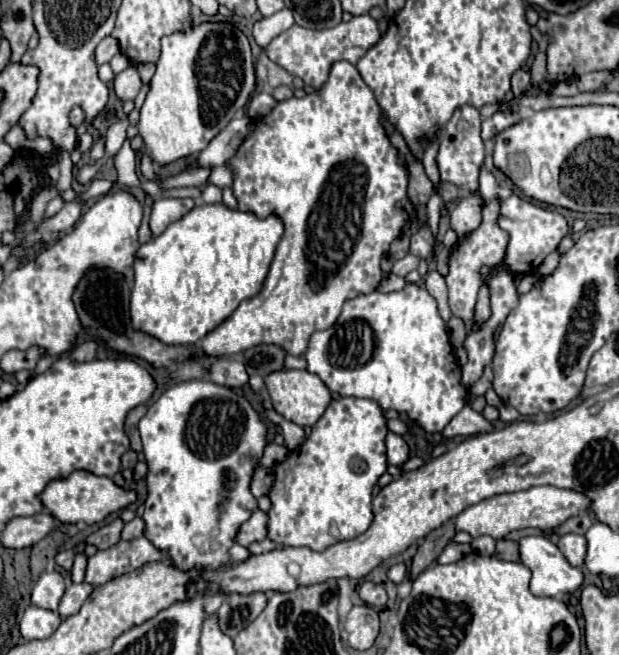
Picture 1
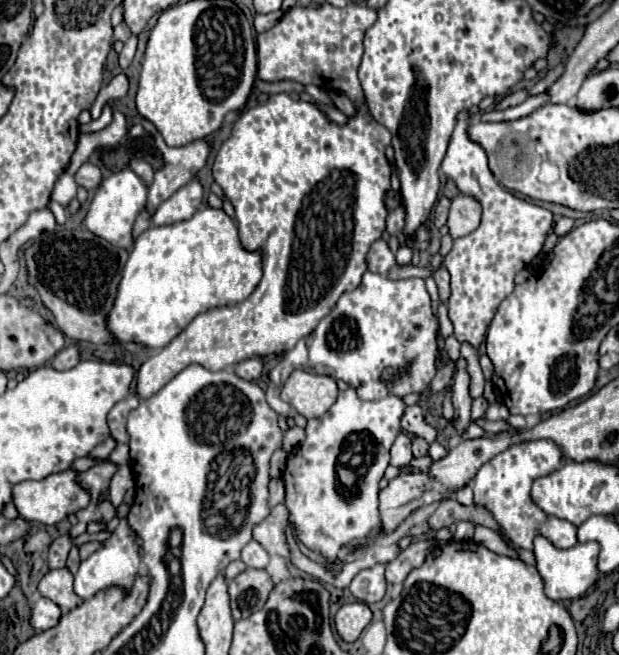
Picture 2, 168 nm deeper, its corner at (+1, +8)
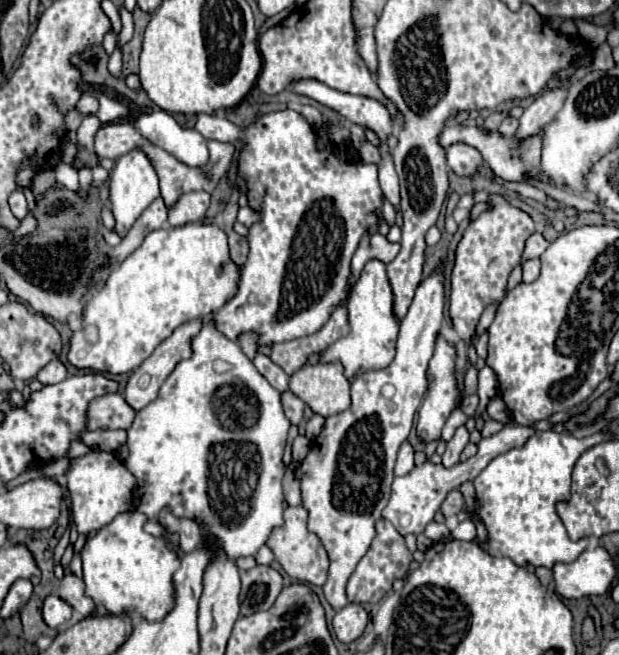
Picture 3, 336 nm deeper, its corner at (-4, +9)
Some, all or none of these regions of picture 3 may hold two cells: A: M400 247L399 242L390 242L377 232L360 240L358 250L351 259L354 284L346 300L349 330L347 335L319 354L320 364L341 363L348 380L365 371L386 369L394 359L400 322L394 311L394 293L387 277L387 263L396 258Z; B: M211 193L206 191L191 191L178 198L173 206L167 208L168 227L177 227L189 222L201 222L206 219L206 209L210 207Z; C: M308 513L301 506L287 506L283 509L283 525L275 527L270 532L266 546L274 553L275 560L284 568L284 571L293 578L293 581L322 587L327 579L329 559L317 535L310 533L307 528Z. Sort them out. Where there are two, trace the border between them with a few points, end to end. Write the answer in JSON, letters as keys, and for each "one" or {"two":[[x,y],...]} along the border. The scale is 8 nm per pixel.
{"A":{"two":[[386,264],[379,259],[372,258],[361,269],[354,283]]},"B":"one","C":"one"}

